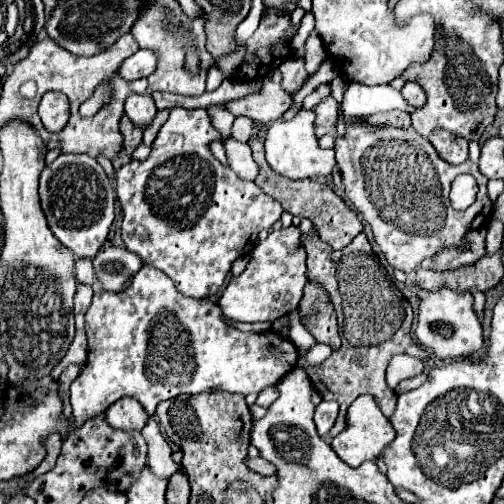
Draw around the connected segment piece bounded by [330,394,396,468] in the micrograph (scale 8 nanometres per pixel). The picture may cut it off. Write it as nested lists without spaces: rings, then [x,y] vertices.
[[[368,394],[358,396],[346,414],[346,428],[332,440],[332,450],[338,454],[338,458],[342,462],[346,462],[352,468],[358,468],[362,462],[366,460],[378,460],[380,452],[396,438],[396,432],[392,428],[392,424],[388,422],[388,418],[380,412],[376,400]]]

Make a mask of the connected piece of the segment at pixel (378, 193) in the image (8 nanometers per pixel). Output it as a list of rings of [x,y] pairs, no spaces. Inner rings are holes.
[[[348,118],[346,134],[334,138],[334,152],[348,200],[364,214],[390,266],[404,274],[422,260],[438,256],[444,248],[466,248],[466,234],[476,226],[484,206],[492,204],[486,190],[488,178],[478,170],[478,164],[446,164],[414,128],[372,126],[362,118]],[[458,174],[474,174],[478,180],[476,202],[466,212],[456,212],[448,200],[450,184]]]

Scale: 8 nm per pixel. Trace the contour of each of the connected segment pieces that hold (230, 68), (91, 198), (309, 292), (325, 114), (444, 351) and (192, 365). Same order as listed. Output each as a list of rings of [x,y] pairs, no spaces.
[[[240,46],[238,52],[228,54],[228,56],[222,56],[216,66],[218,66],[218,70],[224,74],[224,78],[234,78],[234,74],[236,74],[236,70],[240,68],[242,60],[244,60],[244,48]]]
[[[60,154],[50,166],[46,166],[40,174],[40,202],[42,210],[46,214],[48,226],[54,232],[54,236],[70,248],[78,258],[94,258],[100,246],[104,244],[108,230],[114,222],[114,188],[104,172],[104,168],[90,156],[80,154]]]
[[[311,282],[305,286],[304,300],[300,302],[300,322],[316,338],[316,342],[330,344],[334,350],[340,348],[336,312],[322,286]]]
[[[328,96],[324,98],[320,104],[316,104],[312,108],[312,112],[316,114],[316,124],[314,124],[314,134],[316,136],[324,136],[328,132],[336,130],[336,114],[338,114],[338,102]]]
[[[448,288],[440,292],[420,292],[420,310],[418,310],[418,324],[416,324],[416,338],[420,346],[430,352],[436,360],[448,358],[472,358],[476,352],[482,350],[482,326],[472,310],[474,298],[466,294],[454,294]]]
[[[142,264],[140,272],[132,278],[132,284],[122,294],[94,294],[92,304],[86,312],[86,336],[88,336],[88,360],[78,378],[70,386],[70,404],[72,404],[72,424],[70,432],[76,432],[86,420],[106,412],[110,404],[124,396],[138,400],[146,414],[148,422],[142,428],[142,436],[148,442],[148,464],[158,478],[170,478],[178,466],[172,462],[170,446],[160,434],[158,424],[154,422],[154,410],[158,402],[172,400],[180,394],[202,394],[202,392],[230,392],[248,396],[252,392],[260,394],[268,386],[276,386],[298,362],[298,348],[292,340],[280,336],[274,330],[268,332],[240,332],[222,322],[222,310],[210,300],[196,300],[184,296],[176,290],[174,282],[160,270],[150,264]]]

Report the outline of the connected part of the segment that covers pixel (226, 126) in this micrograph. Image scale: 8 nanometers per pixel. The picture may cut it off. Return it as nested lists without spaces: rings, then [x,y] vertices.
[[[210,106],[208,114],[212,114],[212,124],[216,124],[216,128],[220,128],[220,132],[224,132],[224,136],[230,136],[230,128],[234,122],[234,116],[230,112],[224,112],[224,106]]]

